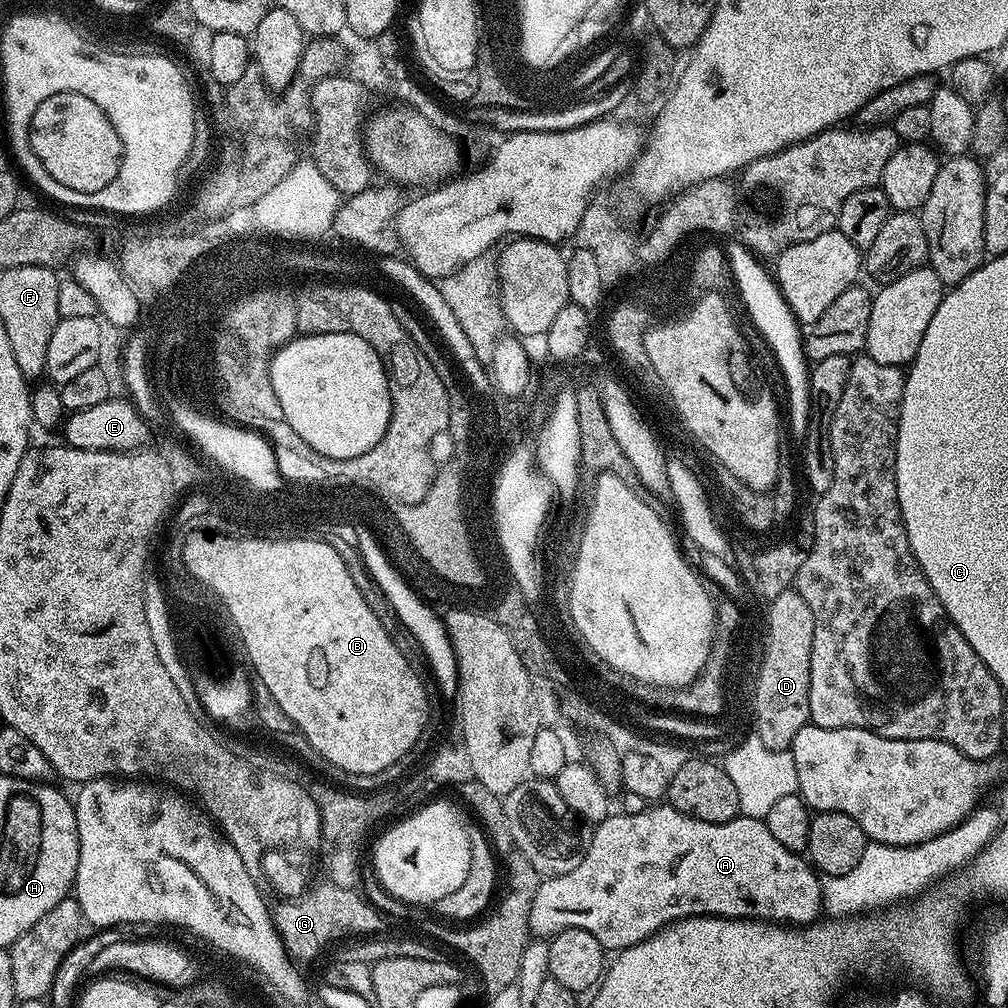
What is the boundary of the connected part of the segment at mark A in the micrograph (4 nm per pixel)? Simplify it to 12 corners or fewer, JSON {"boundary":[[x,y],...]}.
{"boundary":[[763,820],[595,825],[528,931],[605,950],[677,920],[807,926],[821,877]]}

